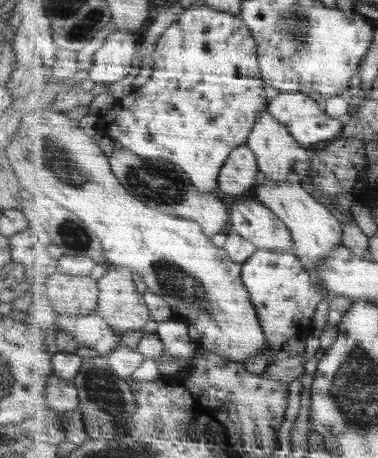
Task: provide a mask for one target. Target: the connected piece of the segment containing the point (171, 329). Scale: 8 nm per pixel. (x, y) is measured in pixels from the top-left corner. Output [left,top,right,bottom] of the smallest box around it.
[156,318,200,358]

